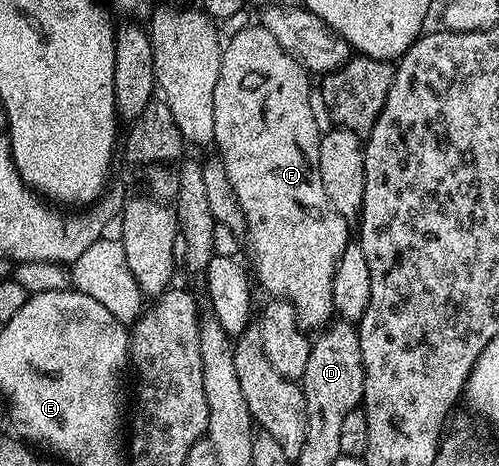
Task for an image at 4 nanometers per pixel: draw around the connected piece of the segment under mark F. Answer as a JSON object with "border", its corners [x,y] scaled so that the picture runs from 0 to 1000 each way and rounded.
{"border":[[[499,52],[485,67],[461,77],[451,97],[445,99],[441,163],[433,172],[433,189],[429,191],[427,311],[437,313],[439,326],[445,328],[441,333],[443,352],[453,365],[453,376],[465,395],[469,418],[493,474],[489,500],[493,500],[495,515],[501,517],[501,554],[509,560],[505,588],[515,612],[519,605],[541,629],[543,642],[579,648],[589,659],[589,676],[597,682],[597,695],[607,710],[623,712],[621,708],[629,708],[627,712],[637,712],[671,680],[669,586],[677,579],[685,560],[685,545],[703,517],[705,494],[697,479],[663,446],[657,421],[649,412],[649,395],[641,386],[641,309],[637,307],[641,277],[637,279],[637,262],[629,255],[629,227],[621,221],[621,174],[625,174],[623,161],[605,148],[601,135],[575,107],[561,103],[553,77],[545,77],[545,69],[537,69],[531,56]]]}

